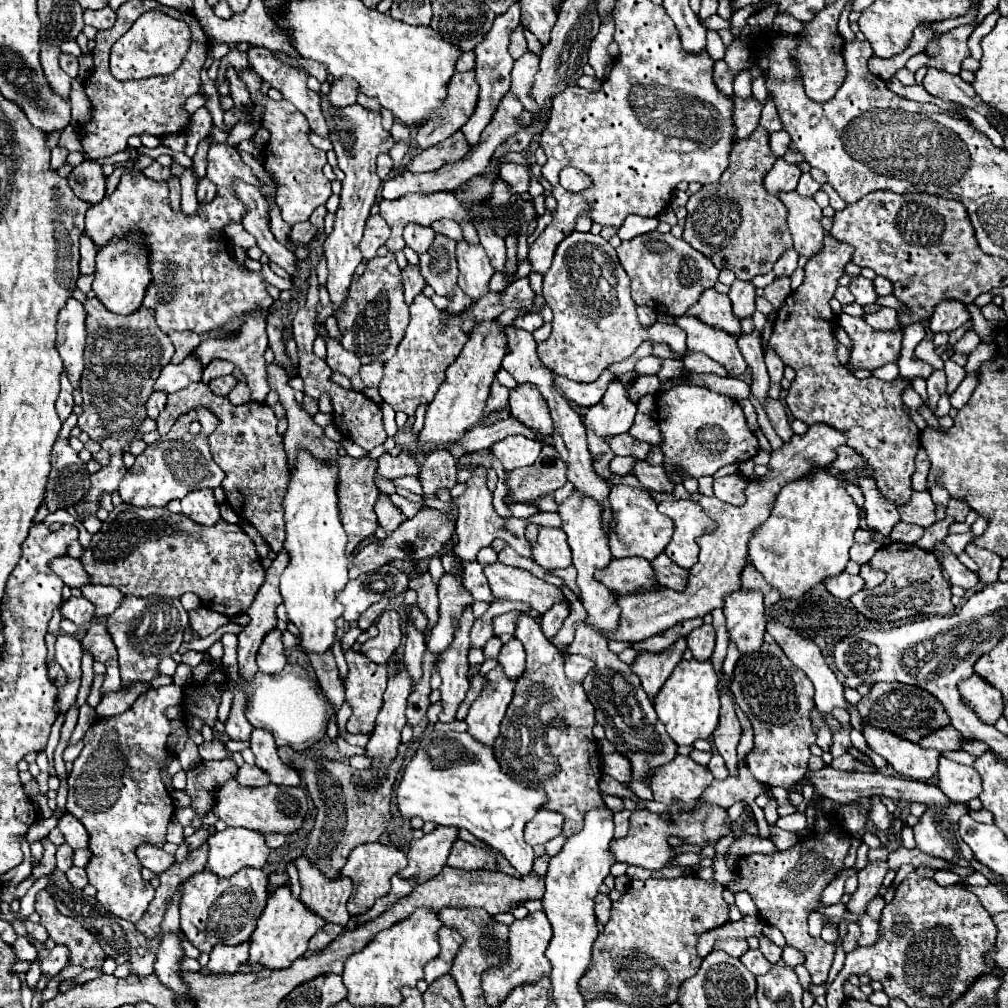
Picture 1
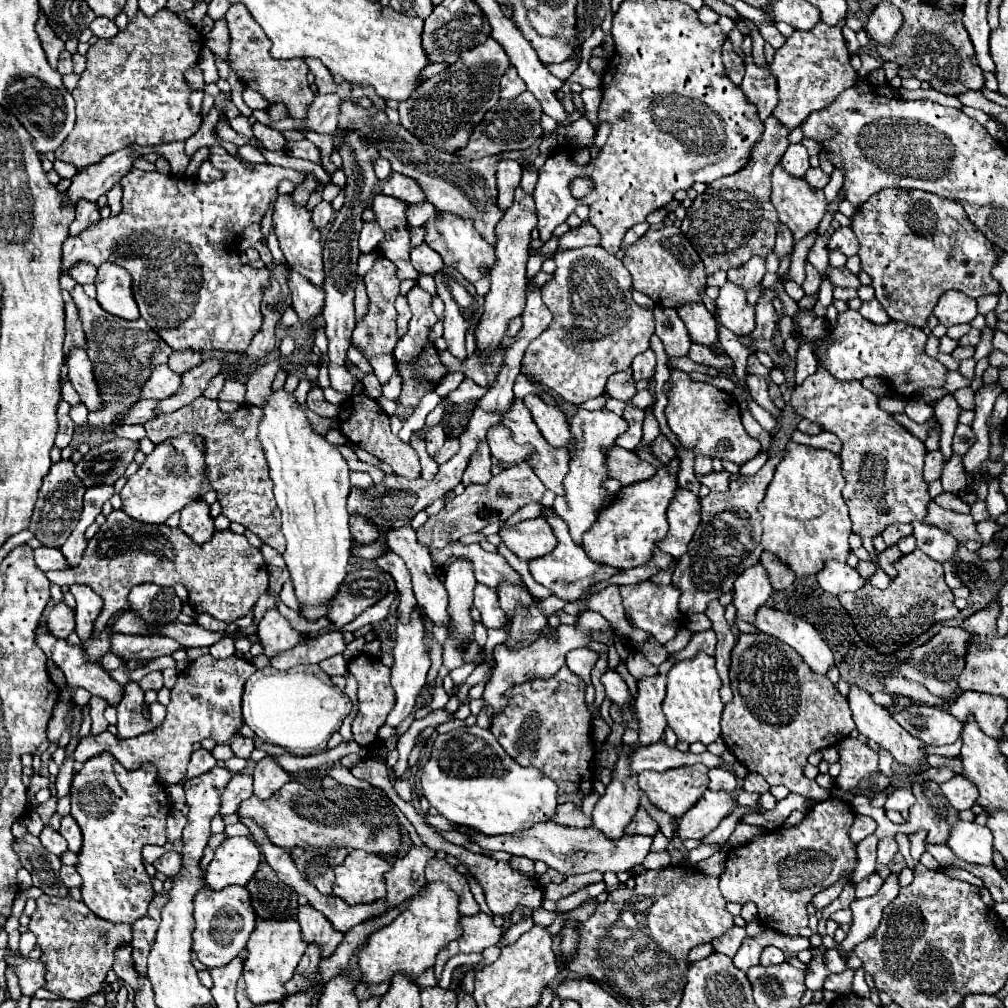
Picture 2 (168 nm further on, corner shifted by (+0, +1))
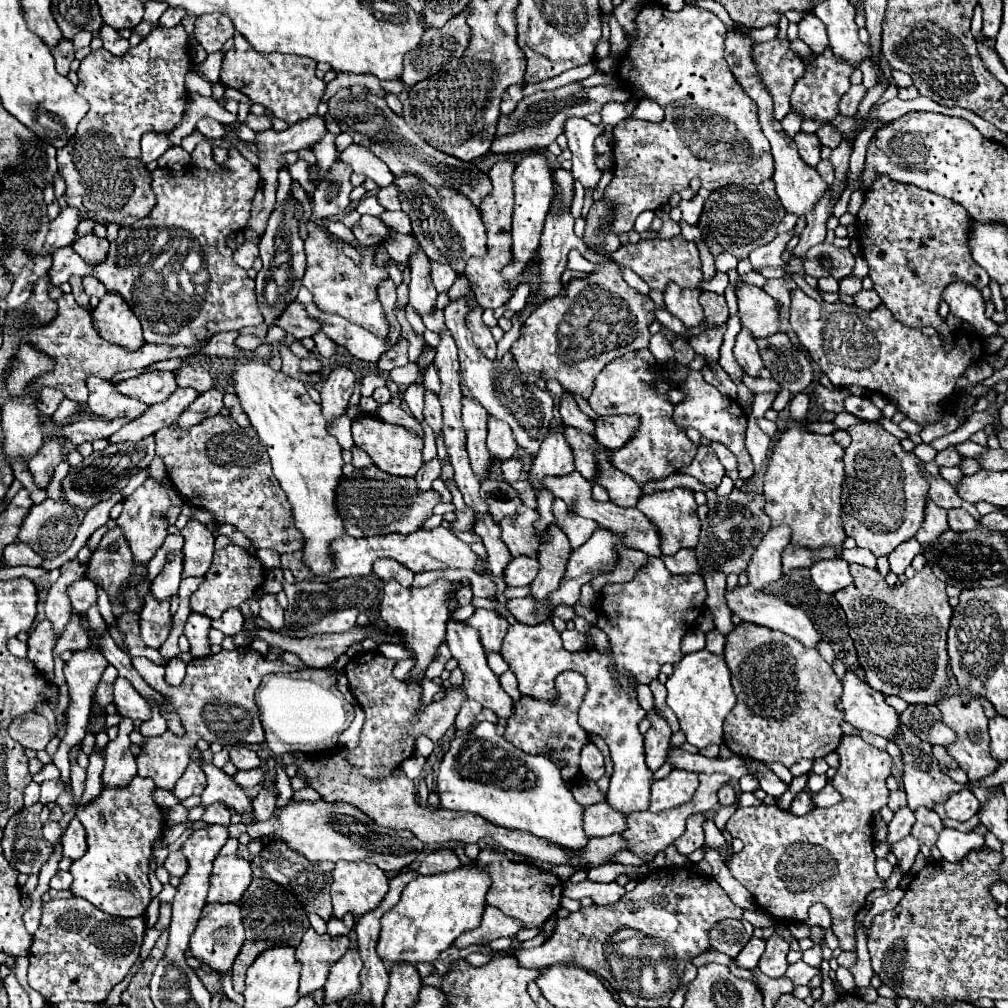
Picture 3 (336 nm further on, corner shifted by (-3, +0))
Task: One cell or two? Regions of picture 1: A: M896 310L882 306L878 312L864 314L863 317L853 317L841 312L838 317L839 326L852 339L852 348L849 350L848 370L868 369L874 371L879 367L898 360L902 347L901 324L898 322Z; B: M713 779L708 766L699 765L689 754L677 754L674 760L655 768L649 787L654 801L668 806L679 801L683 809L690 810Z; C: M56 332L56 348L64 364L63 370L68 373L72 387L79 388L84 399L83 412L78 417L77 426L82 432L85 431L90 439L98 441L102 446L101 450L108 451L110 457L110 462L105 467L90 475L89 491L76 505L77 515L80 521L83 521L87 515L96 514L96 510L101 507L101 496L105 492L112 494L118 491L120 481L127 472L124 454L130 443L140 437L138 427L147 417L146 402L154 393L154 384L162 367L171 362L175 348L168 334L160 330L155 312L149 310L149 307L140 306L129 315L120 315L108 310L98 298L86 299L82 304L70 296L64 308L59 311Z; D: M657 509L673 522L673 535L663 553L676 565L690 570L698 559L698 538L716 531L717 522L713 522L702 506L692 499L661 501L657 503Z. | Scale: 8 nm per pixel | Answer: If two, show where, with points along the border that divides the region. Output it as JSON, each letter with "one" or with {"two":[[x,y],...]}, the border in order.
{"A":{"two":[[863,317],[873,328],[879,330],[899,329]]},"B":"one","C":{"two":[[83,303],[86,338],[82,354],[83,368],[79,378],[79,387]]},"D":"one"}

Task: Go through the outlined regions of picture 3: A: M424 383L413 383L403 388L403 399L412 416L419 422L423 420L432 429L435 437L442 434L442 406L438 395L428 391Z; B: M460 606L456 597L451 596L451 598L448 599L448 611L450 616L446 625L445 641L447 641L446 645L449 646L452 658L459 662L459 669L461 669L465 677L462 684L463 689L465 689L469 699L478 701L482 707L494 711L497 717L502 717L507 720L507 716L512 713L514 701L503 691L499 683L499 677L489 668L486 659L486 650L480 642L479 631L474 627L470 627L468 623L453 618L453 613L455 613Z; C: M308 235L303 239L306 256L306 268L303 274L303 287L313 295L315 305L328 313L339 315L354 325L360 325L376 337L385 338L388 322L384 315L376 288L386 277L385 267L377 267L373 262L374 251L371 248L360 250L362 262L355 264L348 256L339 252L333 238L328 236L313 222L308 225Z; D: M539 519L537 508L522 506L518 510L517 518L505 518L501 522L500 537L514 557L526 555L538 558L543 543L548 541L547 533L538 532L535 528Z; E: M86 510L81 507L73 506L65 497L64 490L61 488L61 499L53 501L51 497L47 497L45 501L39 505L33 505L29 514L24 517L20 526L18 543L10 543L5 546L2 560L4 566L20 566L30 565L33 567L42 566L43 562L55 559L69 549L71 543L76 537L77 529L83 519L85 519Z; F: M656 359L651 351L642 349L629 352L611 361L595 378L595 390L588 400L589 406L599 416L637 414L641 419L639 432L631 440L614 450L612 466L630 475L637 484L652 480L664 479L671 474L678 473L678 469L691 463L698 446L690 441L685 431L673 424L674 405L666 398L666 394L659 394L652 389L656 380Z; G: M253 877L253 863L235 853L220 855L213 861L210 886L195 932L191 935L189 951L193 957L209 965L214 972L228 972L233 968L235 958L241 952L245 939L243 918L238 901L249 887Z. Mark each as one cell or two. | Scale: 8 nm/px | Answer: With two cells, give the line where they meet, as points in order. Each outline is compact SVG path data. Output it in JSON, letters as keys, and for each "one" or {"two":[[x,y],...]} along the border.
{"A":{"two":[[427,389],[424,393],[424,406],[422,408],[424,420]]},"B":"one","C":"one","D":"one","E":{"two":[[19,542],[28,544],[46,559]]},"F":"one","G":{"two":[[206,902],[234,902],[237,904]]}}

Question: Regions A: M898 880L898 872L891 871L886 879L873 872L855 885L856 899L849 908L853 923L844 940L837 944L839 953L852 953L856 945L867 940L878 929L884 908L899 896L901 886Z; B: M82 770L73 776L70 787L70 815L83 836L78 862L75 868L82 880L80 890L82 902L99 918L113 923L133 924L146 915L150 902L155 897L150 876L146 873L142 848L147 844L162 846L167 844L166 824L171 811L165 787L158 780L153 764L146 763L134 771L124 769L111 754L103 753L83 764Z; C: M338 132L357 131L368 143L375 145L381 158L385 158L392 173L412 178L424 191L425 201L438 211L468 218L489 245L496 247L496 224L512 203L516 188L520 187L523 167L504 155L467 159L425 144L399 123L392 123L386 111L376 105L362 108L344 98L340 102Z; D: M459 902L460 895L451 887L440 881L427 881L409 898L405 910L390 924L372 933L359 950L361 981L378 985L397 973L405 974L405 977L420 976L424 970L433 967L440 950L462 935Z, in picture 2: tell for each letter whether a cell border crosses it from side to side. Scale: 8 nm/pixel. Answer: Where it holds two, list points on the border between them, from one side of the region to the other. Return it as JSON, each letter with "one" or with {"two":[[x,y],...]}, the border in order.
{"A":{"two":[[884,879],[875,893],[856,899]]},"B":"one","C":{"two":[[504,157],[495,165],[496,204],[503,211]]},"D":"one"}

